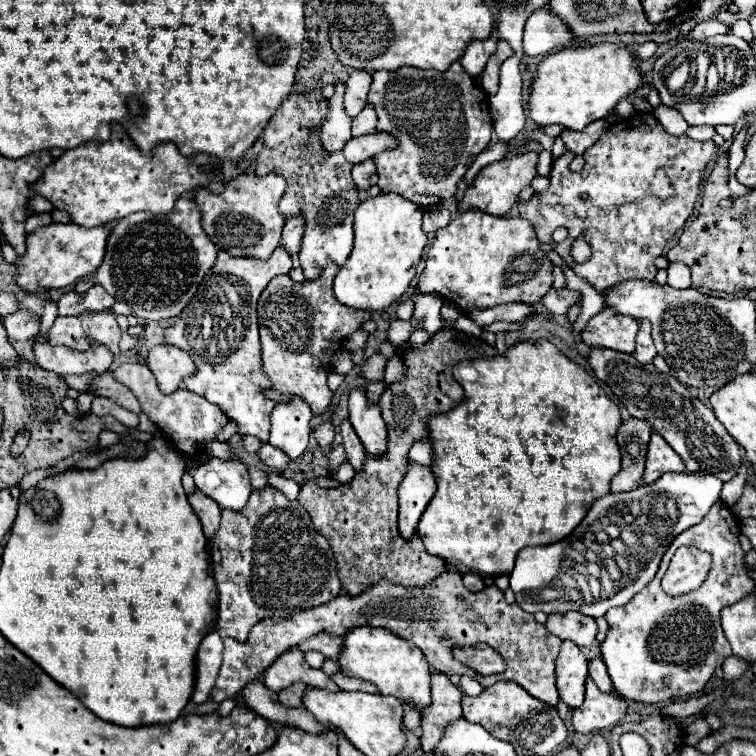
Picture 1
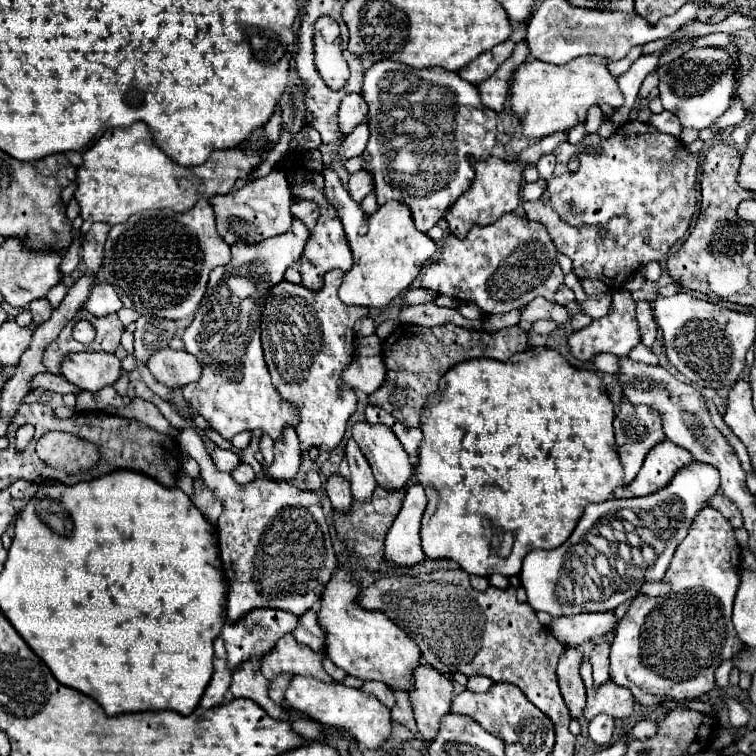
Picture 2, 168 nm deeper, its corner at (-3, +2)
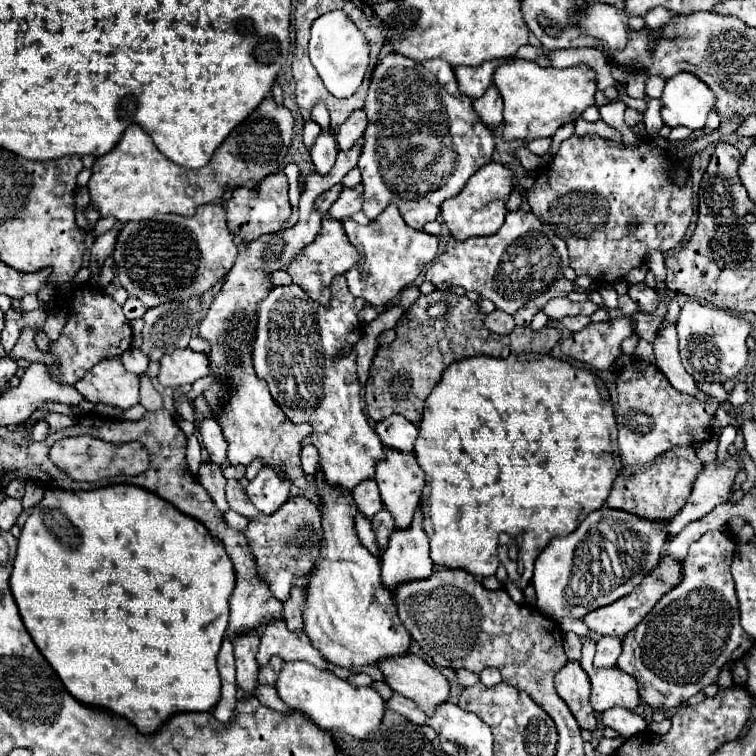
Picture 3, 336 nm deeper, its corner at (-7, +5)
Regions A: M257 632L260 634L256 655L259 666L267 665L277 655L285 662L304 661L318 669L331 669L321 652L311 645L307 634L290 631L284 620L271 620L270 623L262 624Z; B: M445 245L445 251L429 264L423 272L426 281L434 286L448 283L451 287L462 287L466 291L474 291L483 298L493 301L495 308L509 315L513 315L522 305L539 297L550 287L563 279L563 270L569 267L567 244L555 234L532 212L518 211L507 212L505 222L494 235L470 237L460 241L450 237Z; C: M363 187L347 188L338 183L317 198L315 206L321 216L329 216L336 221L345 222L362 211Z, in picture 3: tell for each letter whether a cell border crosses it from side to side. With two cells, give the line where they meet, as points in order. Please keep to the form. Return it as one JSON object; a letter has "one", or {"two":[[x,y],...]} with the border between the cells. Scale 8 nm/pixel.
{"A":"one","B":"one","C":{"two":[[344,187],[327,210],[328,215]]}}

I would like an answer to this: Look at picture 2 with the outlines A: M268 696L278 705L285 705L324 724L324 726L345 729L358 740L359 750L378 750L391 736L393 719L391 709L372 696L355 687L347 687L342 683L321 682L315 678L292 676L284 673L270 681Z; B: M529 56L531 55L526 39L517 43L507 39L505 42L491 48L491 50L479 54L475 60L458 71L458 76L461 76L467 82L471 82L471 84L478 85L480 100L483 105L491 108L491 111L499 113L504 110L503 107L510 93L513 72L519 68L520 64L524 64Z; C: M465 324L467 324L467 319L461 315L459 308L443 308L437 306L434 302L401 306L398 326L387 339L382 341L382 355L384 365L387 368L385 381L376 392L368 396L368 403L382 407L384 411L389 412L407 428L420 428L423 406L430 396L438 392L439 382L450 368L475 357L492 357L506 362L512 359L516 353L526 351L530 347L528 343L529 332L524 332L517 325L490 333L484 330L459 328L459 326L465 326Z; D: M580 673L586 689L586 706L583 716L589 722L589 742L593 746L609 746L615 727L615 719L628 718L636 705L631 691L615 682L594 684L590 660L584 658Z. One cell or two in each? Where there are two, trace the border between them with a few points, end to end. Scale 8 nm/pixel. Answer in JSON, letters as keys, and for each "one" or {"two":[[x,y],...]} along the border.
{"A":{"two":[[293,676],[284,691],[285,704]]},"B":{"two":[[516,43],[503,63],[490,76],[477,84]]},"C":{"two":[[398,323],[434,326],[450,322],[458,326]]},"D":{"two":[[614,719],[610,715],[599,713],[589,722]]}}

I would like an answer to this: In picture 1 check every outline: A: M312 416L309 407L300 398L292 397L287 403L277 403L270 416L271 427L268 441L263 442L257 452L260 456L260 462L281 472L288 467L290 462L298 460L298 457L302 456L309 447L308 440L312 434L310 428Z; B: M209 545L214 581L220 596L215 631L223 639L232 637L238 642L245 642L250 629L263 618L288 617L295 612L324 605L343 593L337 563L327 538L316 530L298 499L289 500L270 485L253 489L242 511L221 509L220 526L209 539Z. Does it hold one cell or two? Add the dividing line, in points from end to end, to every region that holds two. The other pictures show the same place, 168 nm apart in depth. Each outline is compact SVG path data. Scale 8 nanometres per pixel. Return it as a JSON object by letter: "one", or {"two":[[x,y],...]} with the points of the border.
{"A":{"two":[[267,443],[278,448],[289,462]]},"B":"one"}

